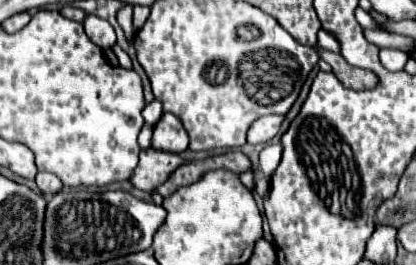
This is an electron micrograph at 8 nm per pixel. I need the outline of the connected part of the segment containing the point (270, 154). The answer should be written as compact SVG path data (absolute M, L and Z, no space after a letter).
M268 144L262 152L260 152L260 170L264 172L264 176L270 178L270 174L276 170L276 166L280 164L282 157L281 144Z

